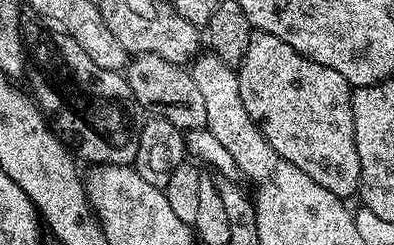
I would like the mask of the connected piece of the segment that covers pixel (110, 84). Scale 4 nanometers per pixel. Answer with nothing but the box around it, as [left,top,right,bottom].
[21,20,147,166]

